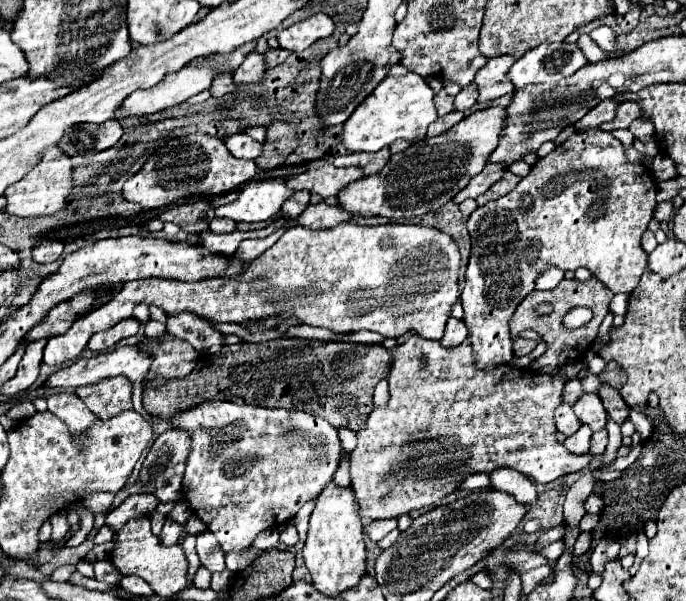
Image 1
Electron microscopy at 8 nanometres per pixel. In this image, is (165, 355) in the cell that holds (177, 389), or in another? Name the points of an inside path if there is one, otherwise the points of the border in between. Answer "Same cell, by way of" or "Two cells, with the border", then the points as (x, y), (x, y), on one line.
Two cells, with the border (144, 387), (147, 386), (147, 382), (153, 384), (153, 386), (159, 386), (165, 380), (181, 379), (183, 376), (187, 377), (195, 368)

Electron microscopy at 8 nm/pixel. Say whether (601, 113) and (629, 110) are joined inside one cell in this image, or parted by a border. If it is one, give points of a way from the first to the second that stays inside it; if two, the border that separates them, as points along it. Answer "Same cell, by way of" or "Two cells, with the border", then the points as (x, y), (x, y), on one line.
Two cells, with the border (598, 129), (598, 127), (601, 124), (610, 122), (611, 120), (613, 120), (613, 118), (615, 118), (617, 108), (619, 108), (620, 103)

